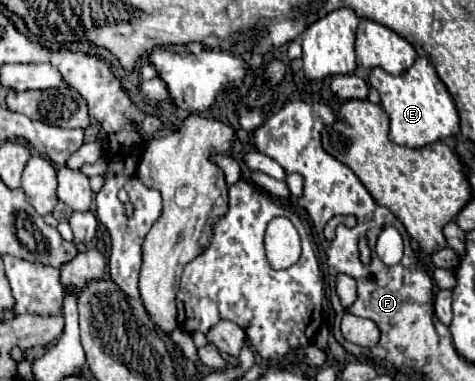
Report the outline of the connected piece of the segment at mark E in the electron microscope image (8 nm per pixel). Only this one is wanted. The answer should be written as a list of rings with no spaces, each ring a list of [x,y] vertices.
[[[421,56],[403,76],[393,76],[381,68],[371,70],[369,84],[379,92],[381,106],[391,120],[391,142],[409,148],[421,148],[459,132],[459,114],[447,86],[439,80],[429,58]]]

